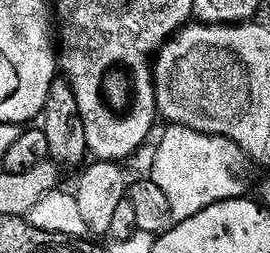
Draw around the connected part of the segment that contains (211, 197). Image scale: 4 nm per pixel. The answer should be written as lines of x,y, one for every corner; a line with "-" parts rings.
176,125
164,129
166,131
161,135
161,144
153,155
151,178
155,185
159,185
159,189
163,189
170,202
174,224
195,217
195,213
203,213
203,209
211,205
239,199
246,194
241,174
245,171
247,156
239,149
239,145
235,145
235,141

